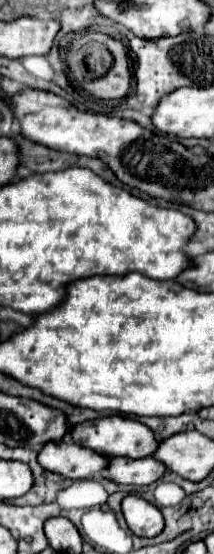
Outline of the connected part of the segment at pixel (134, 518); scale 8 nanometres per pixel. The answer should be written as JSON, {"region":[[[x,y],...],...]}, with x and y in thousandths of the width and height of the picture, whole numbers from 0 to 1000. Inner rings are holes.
{"region":[[[636,894],[579,897],[570,926],[607,958],[645,969],[729,969],[766,955],[766,933],[748,919],[664,897]]]}

